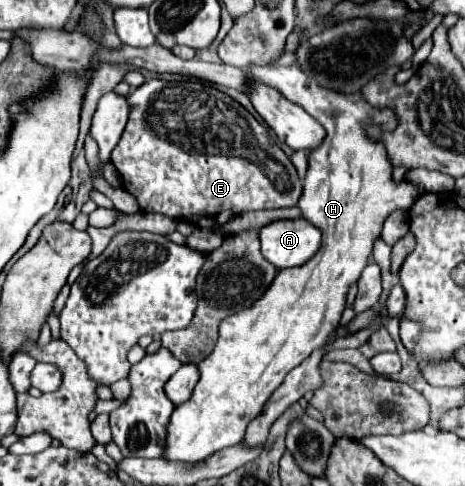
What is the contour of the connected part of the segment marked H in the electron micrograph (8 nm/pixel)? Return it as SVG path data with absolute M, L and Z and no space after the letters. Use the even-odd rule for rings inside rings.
M287 52L281 60L277 60L273 70L249 70L249 74L263 80L265 84L273 84L287 100L303 106L327 132L325 140L309 152L309 170L305 174L303 194L297 204L301 208L301 216L321 230L321 248L305 264L289 270L279 270L267 292L255 300L253 306L225 318L219 324L219 340L213 352L197 364L199 382L193 390L193 396L185 404L177 406L171 414L165 452L167 460L197 462L225 446L235 446L241 442L247 424L263 410L265 402L283 382L283 378L315 348L321 348L329 334L339 326L349 286L359 280L363 268L369 264L373 244L381 236L385 218L395 210L407 210L419 196L411 182L393 180L393 166L387 158L383 142L371 138L367 132L371 126L379 126L383 132L395 130L397 116L391 108L373 108L361 92L341 94L325 88L309 88L309 84L305 84L305 74L295 62L295 52Z

